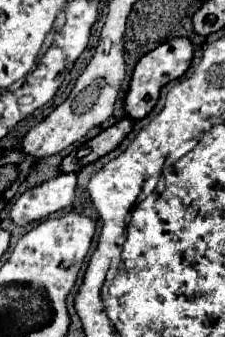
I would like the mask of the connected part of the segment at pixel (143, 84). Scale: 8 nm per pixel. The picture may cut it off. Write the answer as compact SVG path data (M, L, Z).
M175 37L175 39L159 45L157 49L149 51L147 55L143 55L139 59L139 63L135 65L135 71L133 71L133 77L129 83L129 91L125 95L125 115L129 115L133 121L149 115L149 111L157 103L161 87L167 85L169 81L179 79L189 69L191 57L193 57L193 45L189 39L183 39L183 37Z

